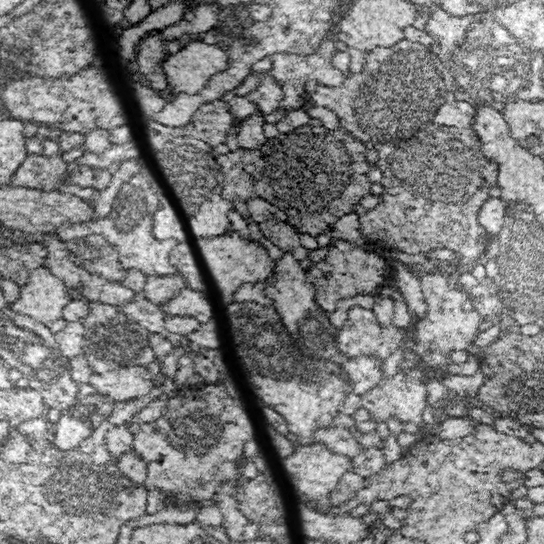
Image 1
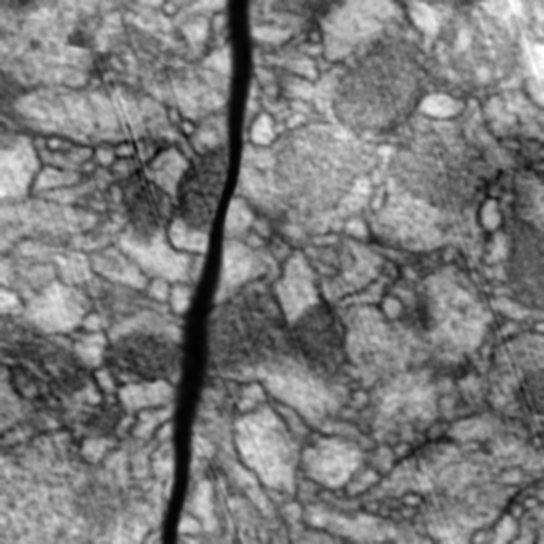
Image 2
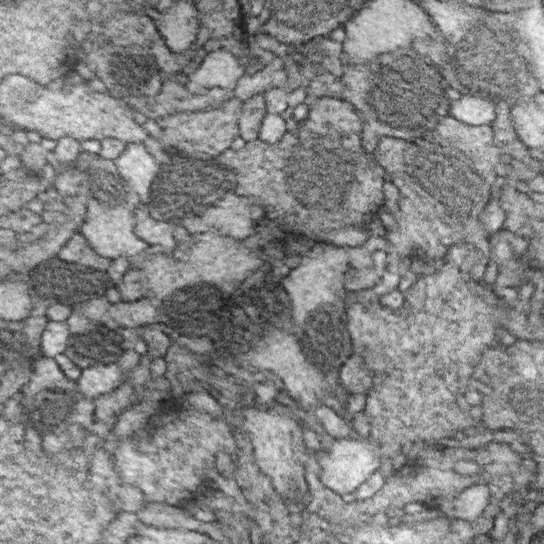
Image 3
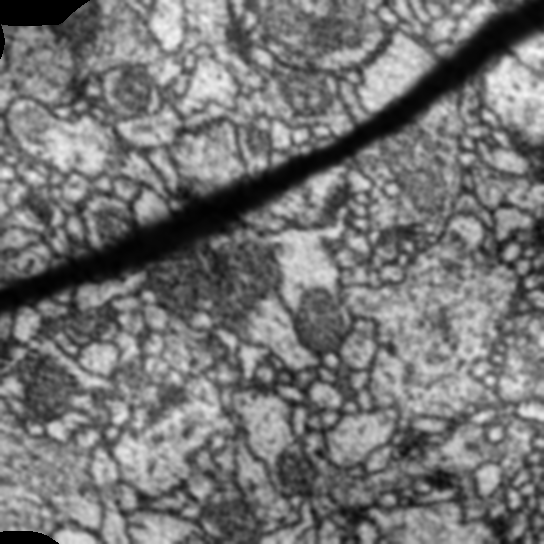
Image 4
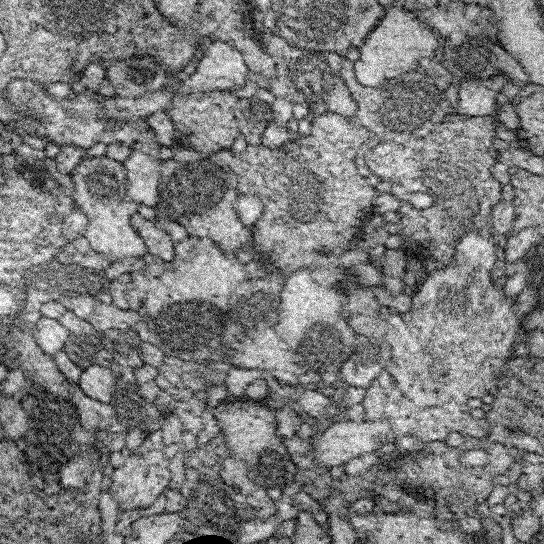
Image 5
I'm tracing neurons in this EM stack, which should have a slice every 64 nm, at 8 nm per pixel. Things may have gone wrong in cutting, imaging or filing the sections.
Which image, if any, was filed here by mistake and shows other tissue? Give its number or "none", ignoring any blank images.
none

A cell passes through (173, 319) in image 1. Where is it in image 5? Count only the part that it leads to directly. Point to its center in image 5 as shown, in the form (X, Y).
(152, 357)

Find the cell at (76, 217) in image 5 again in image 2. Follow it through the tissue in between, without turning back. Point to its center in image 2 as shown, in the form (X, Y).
(115, 196)

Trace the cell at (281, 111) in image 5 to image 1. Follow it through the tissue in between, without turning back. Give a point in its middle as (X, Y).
(268, 96)

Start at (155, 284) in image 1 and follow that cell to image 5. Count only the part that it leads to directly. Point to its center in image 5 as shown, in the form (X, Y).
(117, 290)

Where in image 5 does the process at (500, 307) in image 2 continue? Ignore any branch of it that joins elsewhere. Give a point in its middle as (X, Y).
(540, 346)

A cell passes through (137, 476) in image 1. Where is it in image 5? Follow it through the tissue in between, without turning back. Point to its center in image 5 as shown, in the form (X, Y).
(123, 524)

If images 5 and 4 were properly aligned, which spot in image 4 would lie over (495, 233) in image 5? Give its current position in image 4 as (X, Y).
(481, 217)

